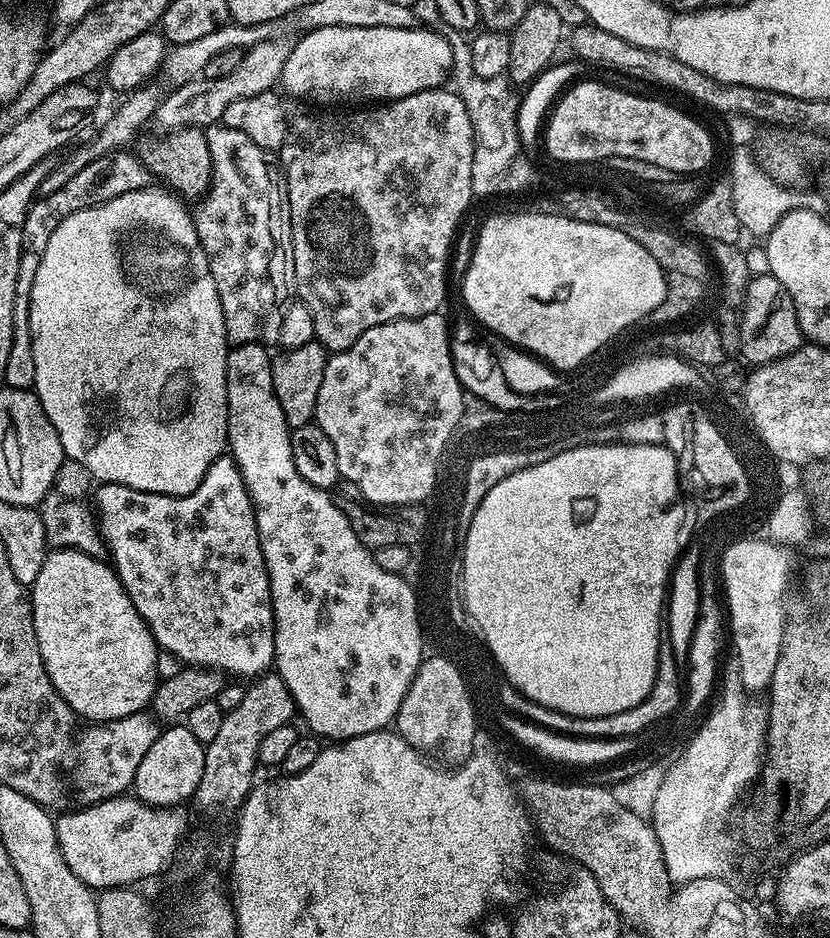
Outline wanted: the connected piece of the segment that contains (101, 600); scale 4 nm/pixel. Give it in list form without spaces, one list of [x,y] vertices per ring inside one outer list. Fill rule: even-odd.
[[[72,548],[52,550],[47,553],[42,562],[42,570],[38,570],[38,578],[30,585],[32,609],[34,610],[34,634],[38,634],[38,650],[42,654],[42,662],[46,666],[46,674],[50,674],[50,682],[54,682],[54,690],[62,694],[62,698],[76,711],[77,717],[90,720],[88,722],[107,722],[120,720],[135,712],[145,711],[151,705],[158,687],[156,680],[156,652],[158,645],[152,637],[152,631],[146,626],[144,619],[138,614],[134,602],[126,594],[120,579],[116,577],[116,569],[111,563],[95,556],[88,556],[85,552],[76,552]]]

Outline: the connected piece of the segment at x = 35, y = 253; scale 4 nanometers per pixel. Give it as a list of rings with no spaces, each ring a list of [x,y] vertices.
[[[117,150],[82,166],[82,170],[78,170],[78,174],[74,174],[74,178],[70,178],[70,182],[66,182],[66,186],[54,190],[54,194],[40,196],[32,201],[24,223],[24,253],[20,256],[20,265],[18,266],[14,334],[10,346],[10,358],[6,358],[6,374],[2,378],[7,387],[31,389],[36,382],[28,303],[34,286],[34,274],[38,274],[40,255],[46,250],[46,242],[50,242],[50,234],[54,234],[54,230],[58,230],[58,226],[66,218],[70,218],[70,214],[78,214],[78,210],[105,204],[110,198],[118,198],[127,192],[149,187],[149,184],[149,170],[140,161],[139,155],[132,153],[131,156],[128,150]]]

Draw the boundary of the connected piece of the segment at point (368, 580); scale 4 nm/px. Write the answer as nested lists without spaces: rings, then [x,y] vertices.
[[[237,344],[229,351],[226,362],[226,398],[228,399],[228,448],[233,460],[240,467],[246,490],[252,499],[256,511],[256,525],[258,526],[258,542],[262,546],[262,558],[266,562],[266,570],[270,578],[270,594],[272,595],[272,613],[274,614],[274,646],[276,647],[275,671],[284,679],[296,703],[296,711],[309,724],[311,731],[317,737],[328,742],[343,742],[352,740],[362,734],[379,732],[387,729],[393,723],[402,706],[402,698],[406,698],[406,690],[410,690],[410,682],[415,678],[425,659],[424,643],[420,640],[423,632],[416,628],[416,610],[421,606],[418,602],[417,589],[405,580],[398,572],[382,570],[378,566],[375,555],[354,534],[354,526],[346,518],[342,510],[338,510],[335,499],[325,489],[310,486],[306,478],[298,474],[294,466],[292,453],[292,433],[286,422],[286,414],[282,414],[282,406],[278,402],[278,394],[274,390],[272,377],[273,357],[268,356],[269,349],[262,344]]]

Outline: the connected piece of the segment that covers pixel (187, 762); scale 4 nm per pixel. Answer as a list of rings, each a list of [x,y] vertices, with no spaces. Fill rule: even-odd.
[[[176,722],[171,726],[173,728],[165,727],[150,750],[146,751],[145,758],[139,763],[134,783],[136,799],[154,808],[169,809],[183,805],[183,800],[191,801],[204,773],[205,745],[200,744],[183,723]]]

